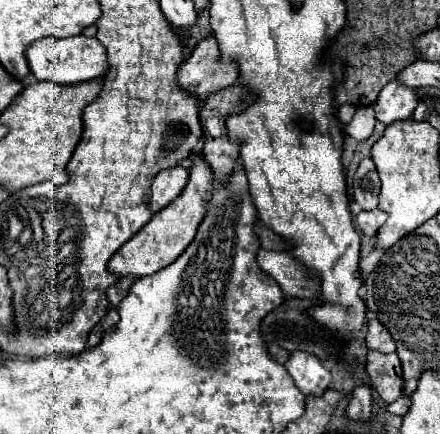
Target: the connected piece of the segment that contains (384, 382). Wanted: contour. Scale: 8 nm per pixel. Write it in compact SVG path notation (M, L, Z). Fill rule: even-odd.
M368 351L366 373L370 377L370 387L386 403L402 397L402 365L396 353L384 355L378 351Z

